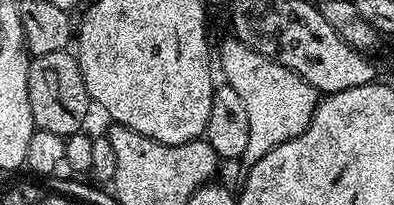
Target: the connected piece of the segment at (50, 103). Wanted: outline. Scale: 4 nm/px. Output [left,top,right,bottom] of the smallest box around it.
[28,50,90,136]

